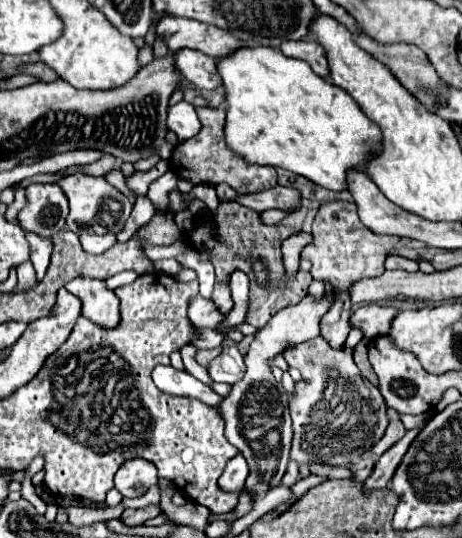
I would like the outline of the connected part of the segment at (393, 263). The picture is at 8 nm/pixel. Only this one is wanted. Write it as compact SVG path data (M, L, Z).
M388 257L386 259L386 269L402 269L402 271L410 271L410 273L414 273L414 271L418 271L418 265L414 263L414 261L408 261L408 259L404 259L404 257Z

